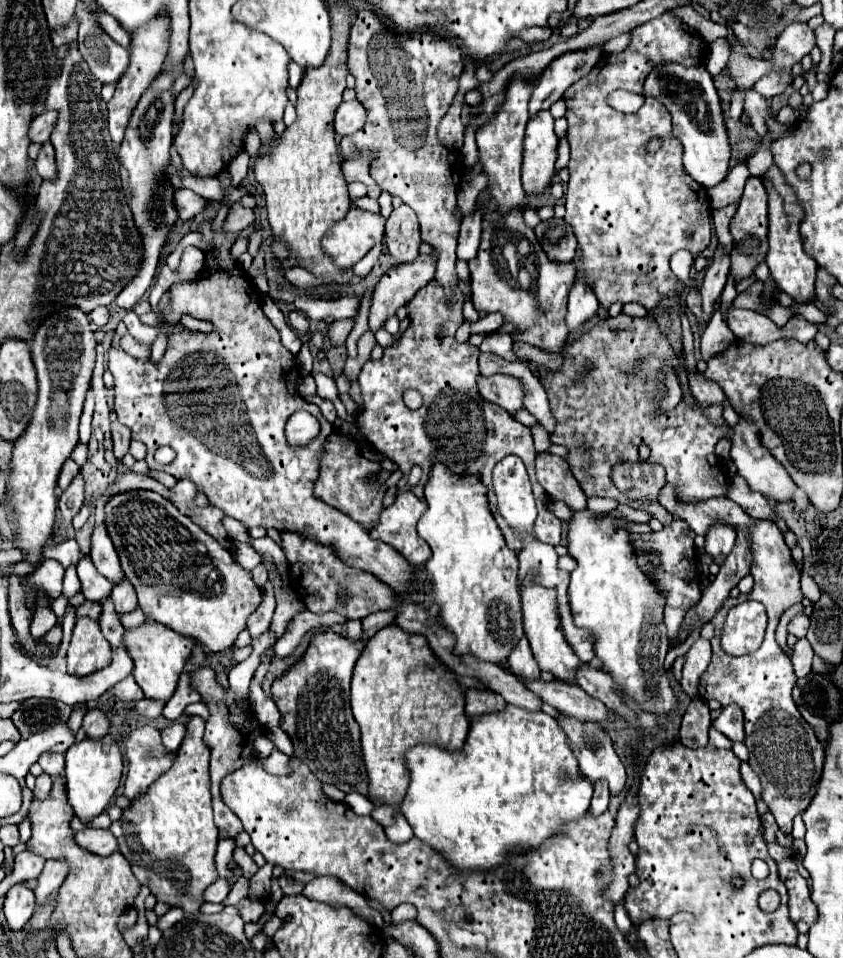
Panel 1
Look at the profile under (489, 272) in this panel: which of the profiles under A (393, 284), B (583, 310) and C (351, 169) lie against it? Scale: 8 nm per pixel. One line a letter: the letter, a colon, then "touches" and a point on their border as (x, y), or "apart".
A: apart
B: touches (566, 305)
C: apart

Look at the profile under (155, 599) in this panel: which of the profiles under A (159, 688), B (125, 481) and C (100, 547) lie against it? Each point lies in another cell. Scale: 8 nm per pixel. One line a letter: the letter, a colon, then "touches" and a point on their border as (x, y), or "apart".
A: touches (173, 629)
B: touches (140, 489)
C: touches (115, 550)

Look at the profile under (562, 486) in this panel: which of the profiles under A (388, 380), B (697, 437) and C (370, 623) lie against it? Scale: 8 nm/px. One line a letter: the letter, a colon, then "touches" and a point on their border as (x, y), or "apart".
A: touches (537, 478)
B: touches (574, 477)
C: apart

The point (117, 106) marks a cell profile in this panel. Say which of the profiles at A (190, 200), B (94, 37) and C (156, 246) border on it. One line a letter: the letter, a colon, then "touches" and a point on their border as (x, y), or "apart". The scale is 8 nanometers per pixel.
A: apart
B: touches (127, 67)
C: touches (135, 108)

